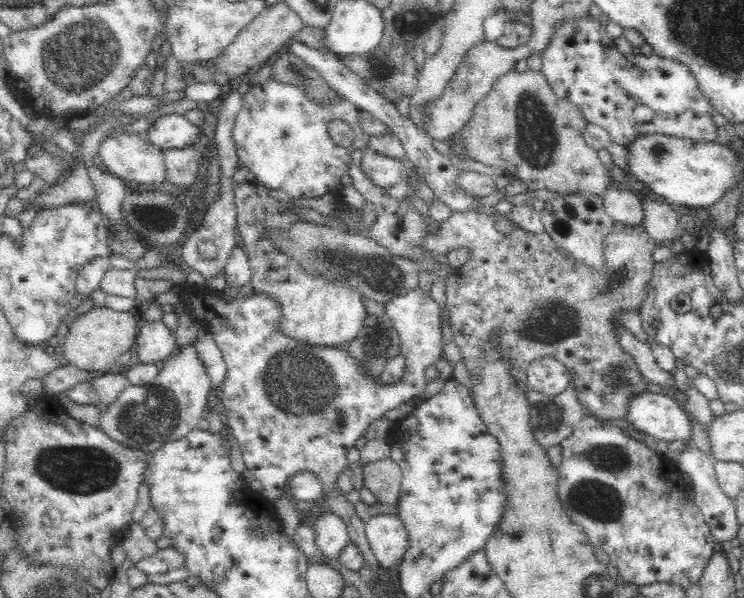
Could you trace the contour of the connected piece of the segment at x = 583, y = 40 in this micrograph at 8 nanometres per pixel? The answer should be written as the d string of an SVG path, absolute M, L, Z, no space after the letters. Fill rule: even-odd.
M591 15L586 18L574 18L570 22L562 22L556 26L550 46L540 54L542 68L540 72L546 77L555 96L567 99L574 104L587 122L592 122L608 131L610 140L628 145L640 135L662 133L692 141L718 143L716 141L718 128L710 117L714 109L704 93L697 87L697 82L692 73L683 64L662 58L657 54L645 56L643 54L628 56L629 50L620 50L614 44L614 38L607 32L606 24L599 19L594 20ZM637 105L647 106L654 112L649 122L638 122L634 117L634 108Z

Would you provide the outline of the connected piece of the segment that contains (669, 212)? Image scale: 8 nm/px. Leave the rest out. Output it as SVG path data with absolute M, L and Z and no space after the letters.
M649 194L639 196L644 211L643 225L654 242L678 238L679 215L675 207Z

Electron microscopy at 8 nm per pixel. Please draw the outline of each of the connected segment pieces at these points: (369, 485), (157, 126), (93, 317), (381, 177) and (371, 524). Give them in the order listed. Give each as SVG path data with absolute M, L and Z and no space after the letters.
M391 456L363 465L363 486L376 496L378 503L396 505L401 482L402 469Z
M170 114L150 124L143 137L165 151L170 148L188 148L200 134L200 127L190 123L183 115Z
M92 308L80 314L67 327L65 340L61 341L59 352L69 361L69 365L94 374L111 373L120 367L119 358L128 352L139 336L141 321L137 311L114 312L110 308Z
M363 149L360 168L376 186L389 189L404 180L402 161L380 154L374 149Z
M371 515L365 522L364 529L372 552L382 567L390 568L394 564L400 564L410 544L410 535L398 515Z

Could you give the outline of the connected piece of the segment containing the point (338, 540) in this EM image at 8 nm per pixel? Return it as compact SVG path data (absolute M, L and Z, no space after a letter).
M331 511L322 512L312 528L318 550L332 560L336 560L338 554L351 542L346 523Z

